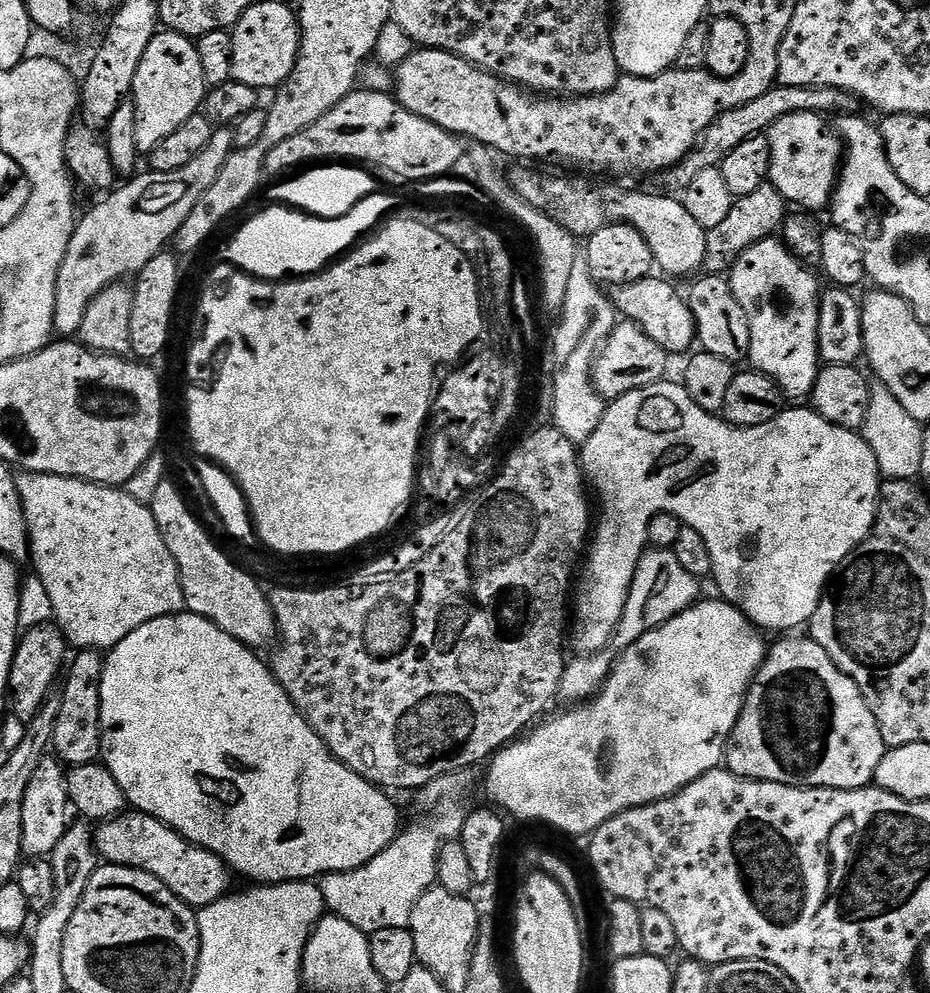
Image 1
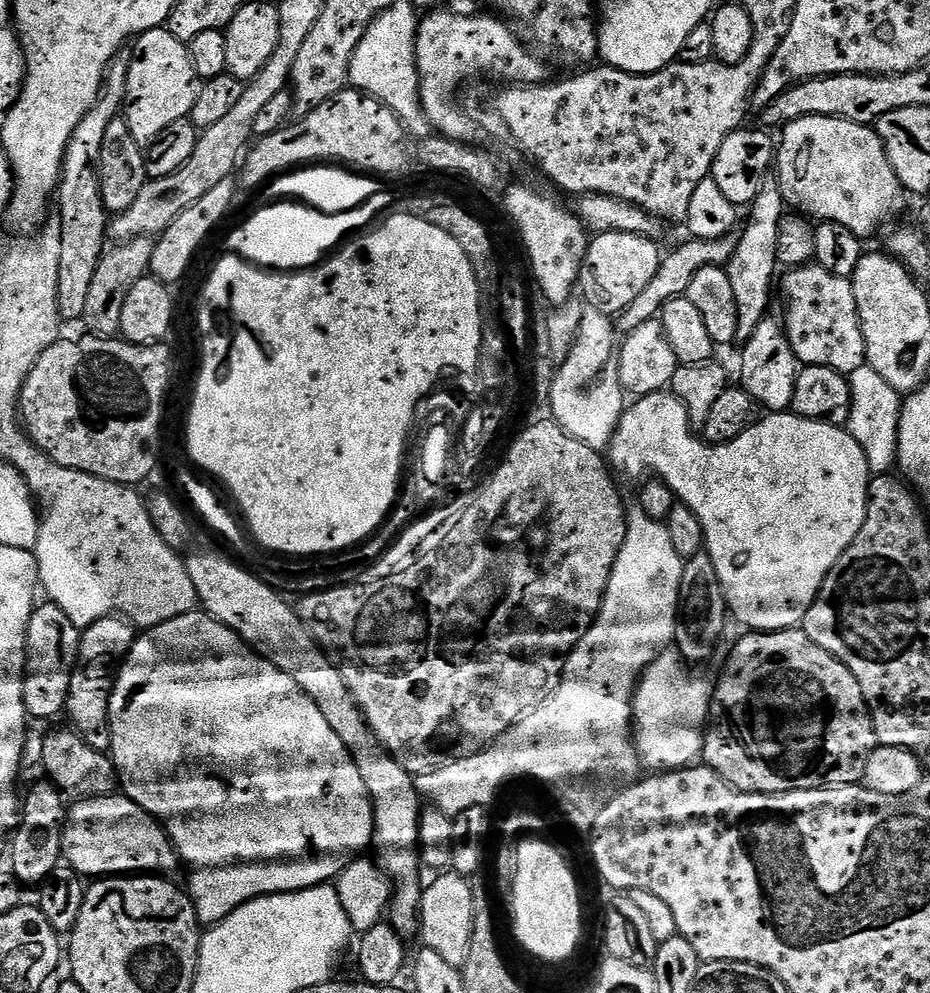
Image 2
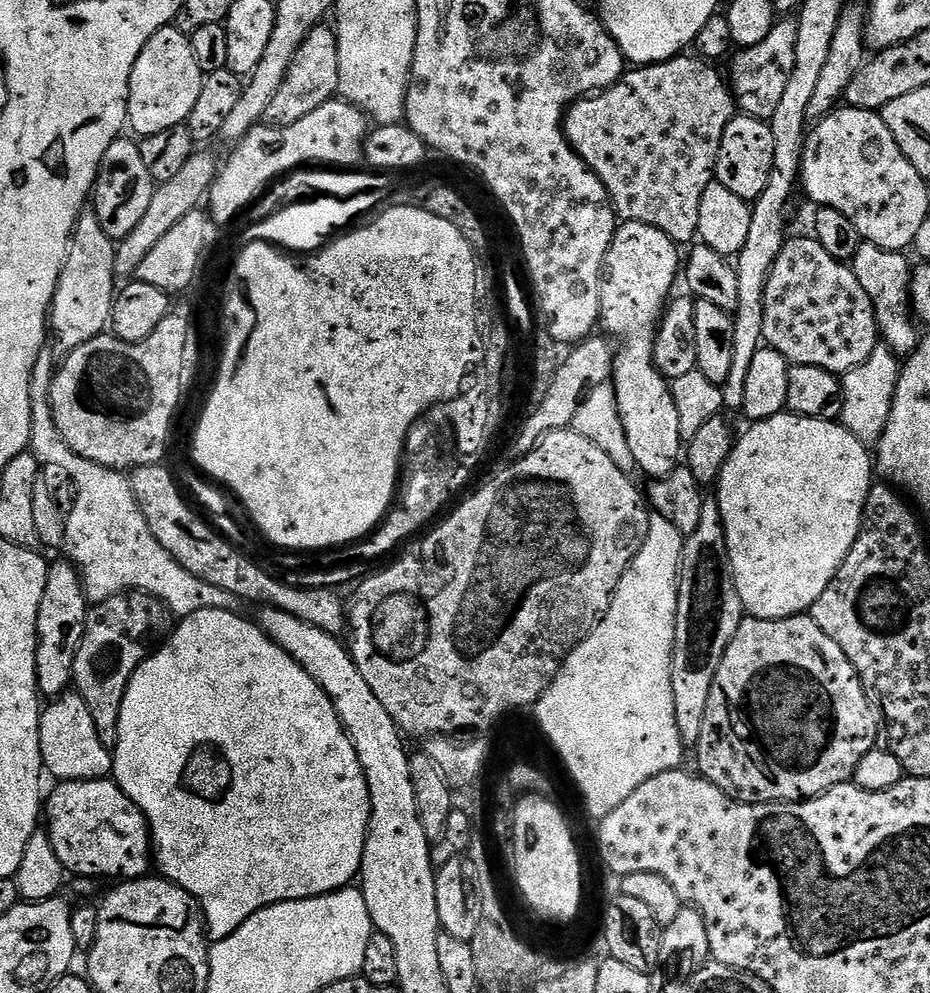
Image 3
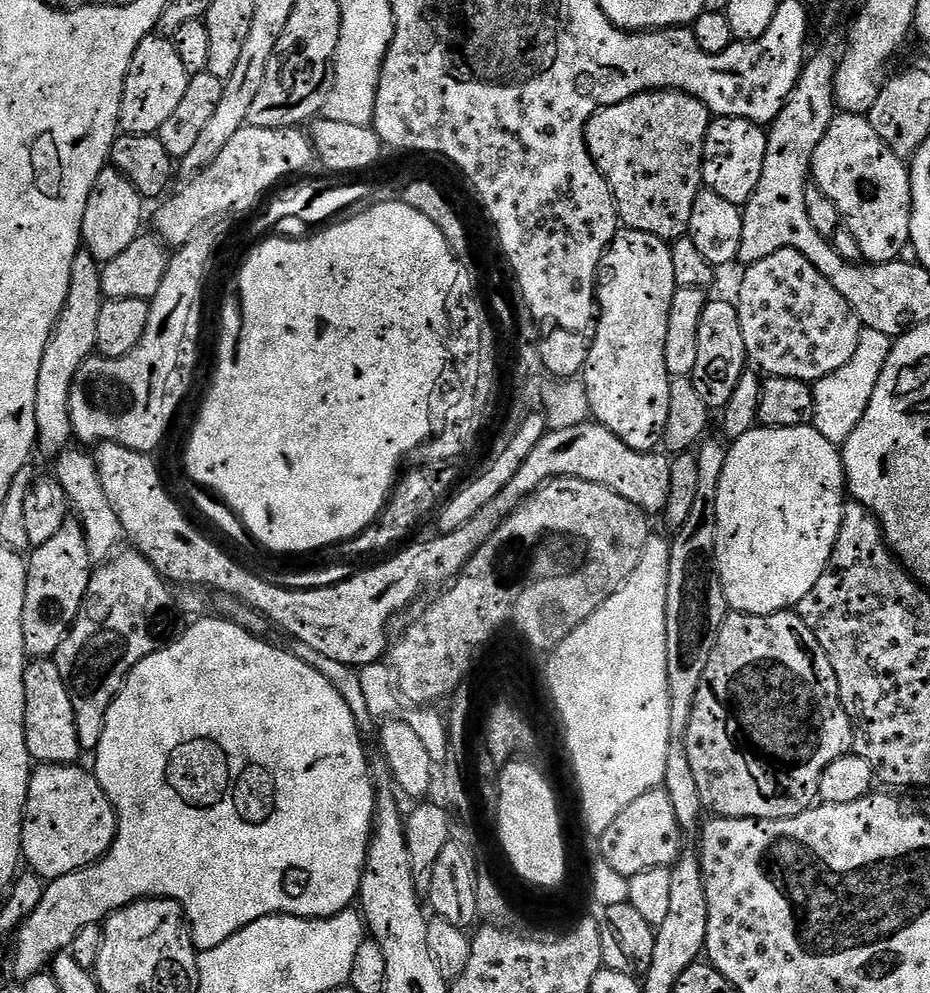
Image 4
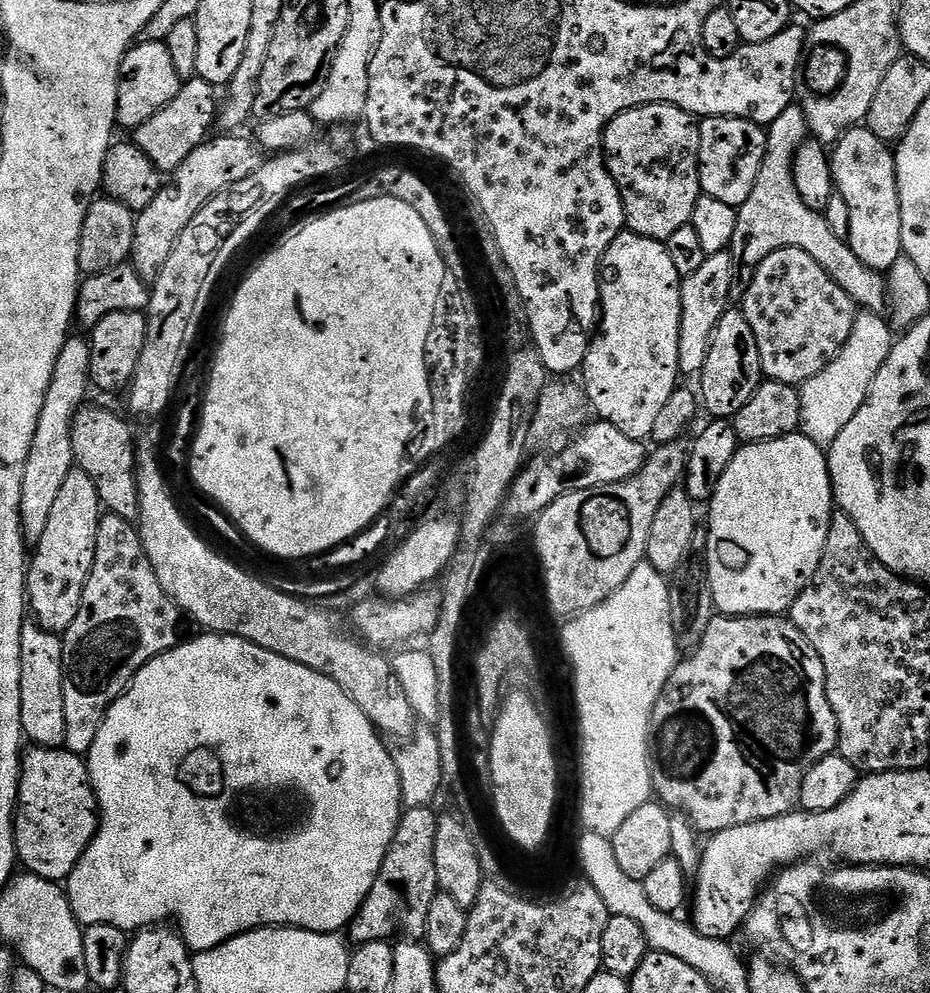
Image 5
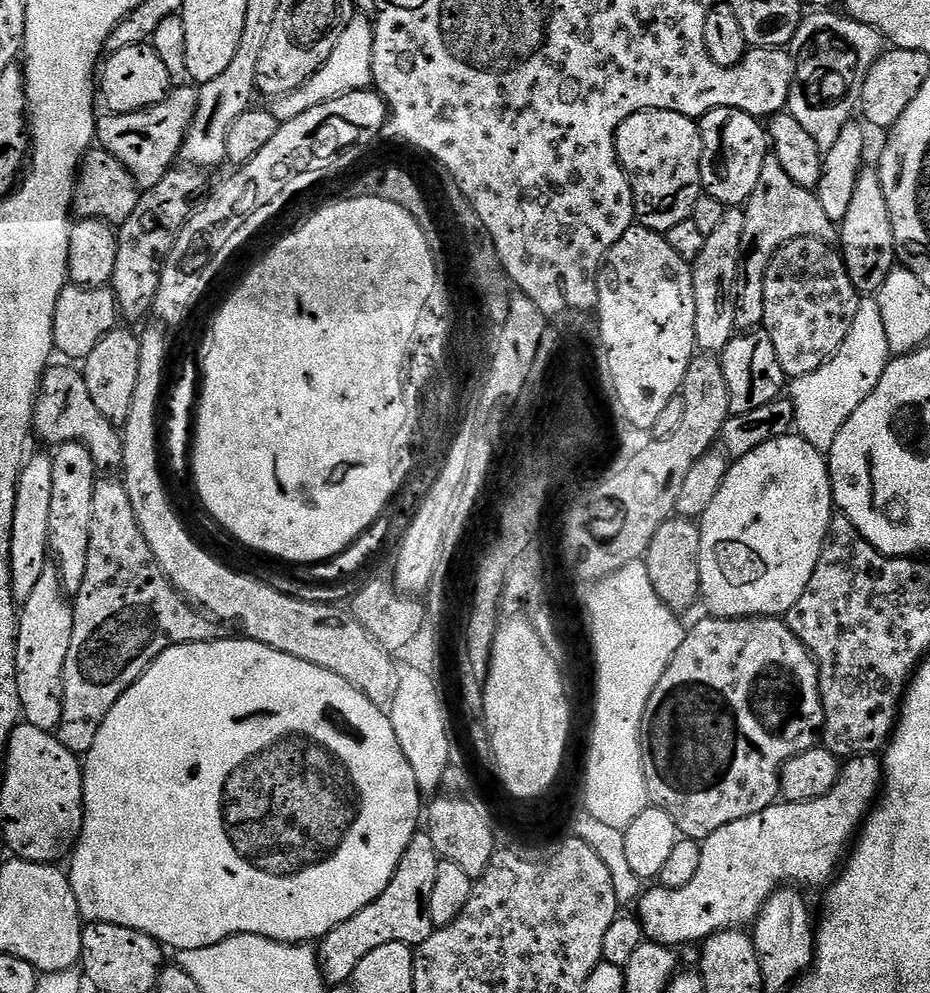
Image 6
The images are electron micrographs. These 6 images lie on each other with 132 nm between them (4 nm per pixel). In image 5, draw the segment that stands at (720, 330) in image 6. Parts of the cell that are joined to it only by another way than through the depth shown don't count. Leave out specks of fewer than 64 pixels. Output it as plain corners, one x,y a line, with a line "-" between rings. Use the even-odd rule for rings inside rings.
731,251
708,256
706,262
694,274
683,277
680,285
682,294
682,334
678,342
678,366
685,377
699,377
706,366
706,354
710,354
712,335
730,310
728,300
733,299
734,262

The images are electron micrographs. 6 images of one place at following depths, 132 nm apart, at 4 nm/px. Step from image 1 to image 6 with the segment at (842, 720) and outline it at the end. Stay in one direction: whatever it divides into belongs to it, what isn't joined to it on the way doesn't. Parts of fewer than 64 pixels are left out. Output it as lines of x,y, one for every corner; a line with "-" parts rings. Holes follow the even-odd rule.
745,616
738,620
707,619
698,621
693,628
689,627
685,631
682,646
678,646
670,666
666,666
666,674
662,674
662,682
654,686
654,694
650,694
650,702
646,702
646,714
642,718
640,731
640,753
649,801
670,814
681,837
697,842
707,840
710,834
714,834
714,830
722,830
722,826
730,822
738,822
738,818
758,814
758,810
766,810
771,804
777,803
782,766
790,758
817,747
824,727
824,711
820,701
820,669
816,667
816,661
806,650
806,646
802,646
800,639
788,629
783,619
770,616

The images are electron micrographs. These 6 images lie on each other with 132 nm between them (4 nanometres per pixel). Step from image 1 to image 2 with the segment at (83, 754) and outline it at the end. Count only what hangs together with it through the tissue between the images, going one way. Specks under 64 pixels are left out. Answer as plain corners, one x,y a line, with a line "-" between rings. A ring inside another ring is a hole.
118,615
102,618
80,633
80,653
72,668
65,713
71,722
69,725
96,752
107,753
111,749
109,699
112,696
118,665
131,650
137,635
132,621

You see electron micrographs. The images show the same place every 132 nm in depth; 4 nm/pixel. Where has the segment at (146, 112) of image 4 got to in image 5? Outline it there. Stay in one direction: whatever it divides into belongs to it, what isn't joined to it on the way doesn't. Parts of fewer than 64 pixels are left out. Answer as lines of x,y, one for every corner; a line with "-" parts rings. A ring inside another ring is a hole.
145,40
129,48
124,55
120,67
120,85
118,86
118,106
116,107
116,123
121,129
134,130
142,126
142,122
150,122
158,110
162,110
178,94
181,78
174,62
170,59
170,50
162,40

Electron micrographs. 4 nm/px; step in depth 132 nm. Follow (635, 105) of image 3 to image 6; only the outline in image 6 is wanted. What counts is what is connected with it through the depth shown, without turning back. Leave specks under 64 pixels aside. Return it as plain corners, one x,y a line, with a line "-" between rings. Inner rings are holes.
670,110
630,114
616,131
616,157
632,187
639,227
667,234
678,222
691,220
694,206
702,195
702,134
693,117

